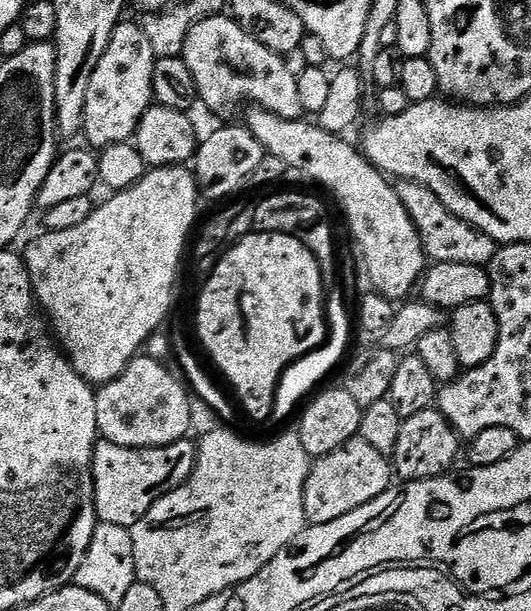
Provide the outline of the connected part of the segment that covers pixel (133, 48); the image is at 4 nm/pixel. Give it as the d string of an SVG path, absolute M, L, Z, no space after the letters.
M121 22L112 31L106 54L98 58L94 74L90 74L90 87L86 90L83 139L88 139L93 149L103 150L115 144L128 144L136 135L136 127L144 111L153 107L152 79L158 57L139 23Z

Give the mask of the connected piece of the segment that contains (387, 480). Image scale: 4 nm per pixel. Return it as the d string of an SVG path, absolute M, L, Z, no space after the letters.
M359 438L346 442L309 467L304 487L306 521L309 525L334 522L334 518L342 518L342 514L350 514L350 510L358 510L358 506L366 506L366 502L378 498L378 494L389 491L392 480L394 473L385 453L374 450L370 442Z

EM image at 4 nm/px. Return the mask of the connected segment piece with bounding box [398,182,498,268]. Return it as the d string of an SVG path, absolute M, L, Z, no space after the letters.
M404 182L399 185L398 193L402 206L410 214L420 235L420 240L424 243L424 255L429 261L442 264L462 262L479 268L492 263L492 259L495 258L498 251L497 241L491 240L485 232L470 227L465 220L457 218L429 188L423 188L420 184Z

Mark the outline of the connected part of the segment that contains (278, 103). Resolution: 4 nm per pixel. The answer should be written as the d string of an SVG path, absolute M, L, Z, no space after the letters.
M231 15L205 16L198 21L186 34L182 59L194 74L199 103L212 112L228 112L244 104L265 108L287 120L305 115L298 98L296 72L288 69L289 61L246 34Z

